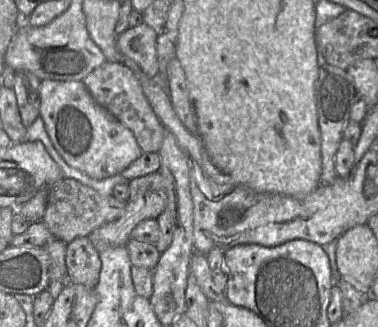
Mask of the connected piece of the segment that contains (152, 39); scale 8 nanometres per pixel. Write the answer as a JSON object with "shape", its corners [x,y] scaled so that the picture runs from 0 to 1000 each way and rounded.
{"shape":[[[376,70],[315,107],[310,141],[325,174],[360,193],[397,242],[418,245],[415,116],[418,104]]]}

